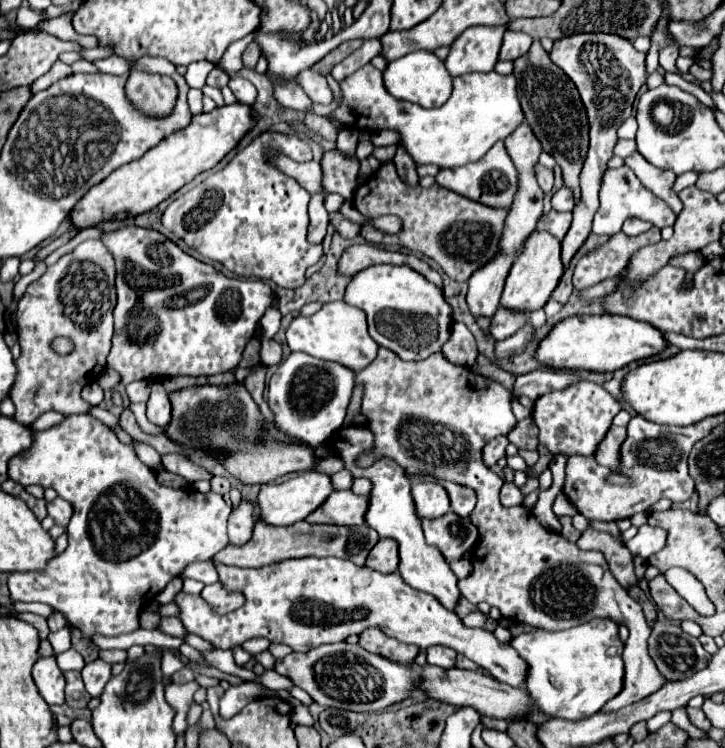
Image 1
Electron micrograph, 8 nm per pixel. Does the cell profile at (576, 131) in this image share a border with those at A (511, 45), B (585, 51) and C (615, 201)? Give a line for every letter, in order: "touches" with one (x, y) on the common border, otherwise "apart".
A: touches (524, 54)
B: touches (586, 117)
C: apart

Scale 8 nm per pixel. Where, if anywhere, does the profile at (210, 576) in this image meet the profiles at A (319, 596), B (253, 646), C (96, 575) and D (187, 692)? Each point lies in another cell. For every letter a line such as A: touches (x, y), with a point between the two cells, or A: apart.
A: touches (217, 572)
B: apart
C: touches (191, 563)
D: apart

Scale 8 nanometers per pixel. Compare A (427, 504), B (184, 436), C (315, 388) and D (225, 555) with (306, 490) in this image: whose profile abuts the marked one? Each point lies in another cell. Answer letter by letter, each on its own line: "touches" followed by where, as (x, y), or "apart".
A: apart
B: touches (286, 474)
C: apart
D: touches (279, 526)

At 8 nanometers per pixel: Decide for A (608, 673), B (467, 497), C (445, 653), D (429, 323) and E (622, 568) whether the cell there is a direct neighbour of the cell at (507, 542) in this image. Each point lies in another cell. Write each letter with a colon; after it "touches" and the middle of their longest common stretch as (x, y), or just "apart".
A: touches (623, 677)
B: touches (463, 486)
C: apart
D: touches (411, 360)
E: touches (606, 563)

